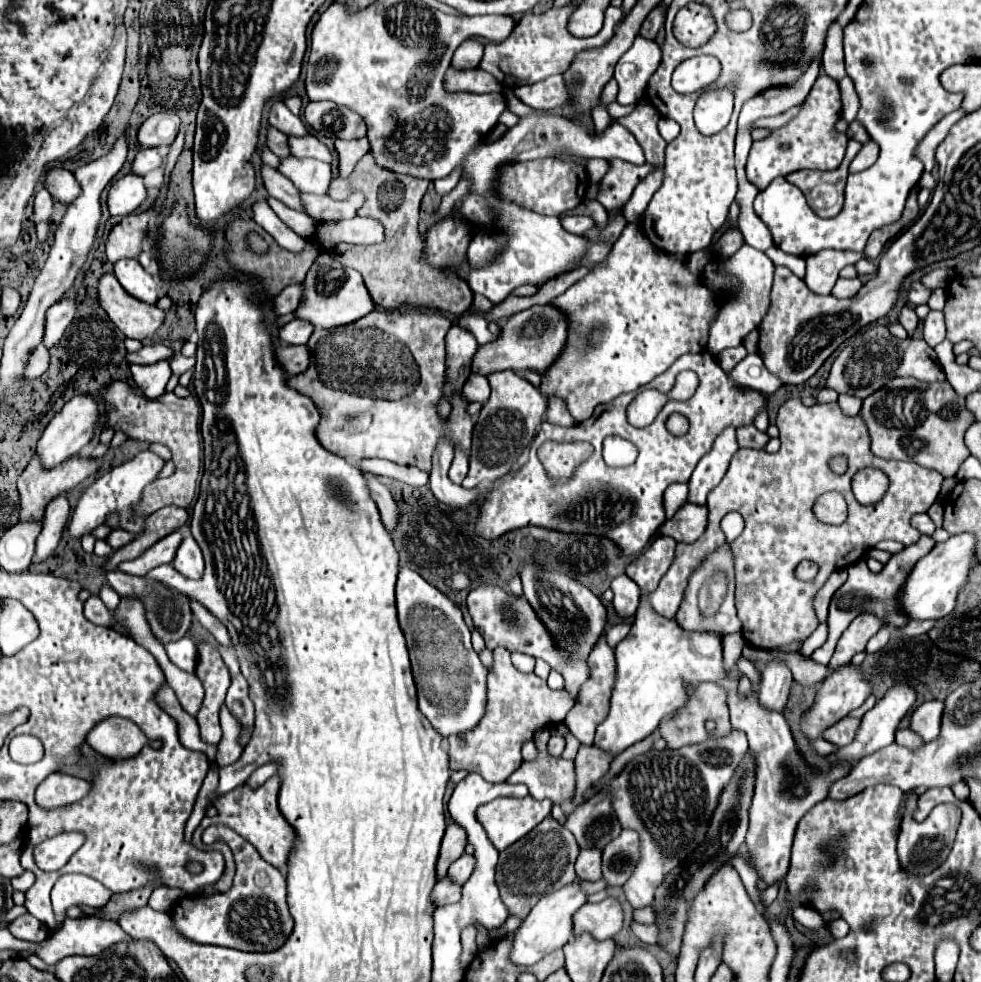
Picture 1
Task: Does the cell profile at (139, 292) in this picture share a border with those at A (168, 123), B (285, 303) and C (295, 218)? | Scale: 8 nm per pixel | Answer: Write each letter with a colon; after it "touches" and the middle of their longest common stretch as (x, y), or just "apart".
A: apart
B: apart
C: apart

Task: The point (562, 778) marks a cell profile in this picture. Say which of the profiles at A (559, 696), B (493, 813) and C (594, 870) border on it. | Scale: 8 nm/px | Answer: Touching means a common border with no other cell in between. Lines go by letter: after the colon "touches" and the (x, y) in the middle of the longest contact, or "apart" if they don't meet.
A: touches (514, 771)
B: touches (541, 799)
C: apart

